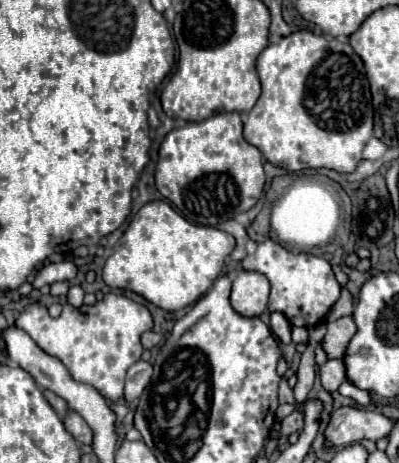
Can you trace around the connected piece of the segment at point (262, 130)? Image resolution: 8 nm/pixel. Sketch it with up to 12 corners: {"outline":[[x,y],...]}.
{"outline":[[349,43],[257,57],[245,141],[287,171],[355,171],[373,135]]}

